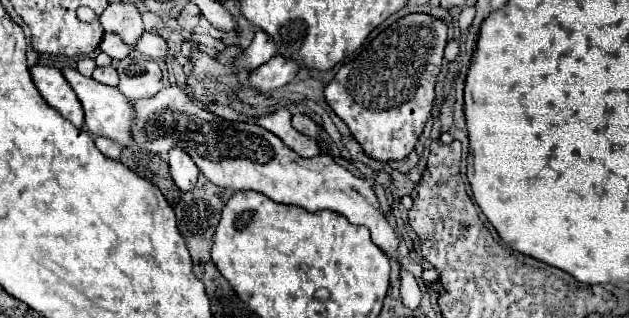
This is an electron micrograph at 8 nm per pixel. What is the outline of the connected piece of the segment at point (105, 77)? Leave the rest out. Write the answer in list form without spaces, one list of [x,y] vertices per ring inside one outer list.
[[[103,66],[103,68],[95,68],[93,72],[93,78],[101,84],[107,84],[107,86],[117,86],[119,84],[119,78],[117,78],[117,70],[113,66]]]

